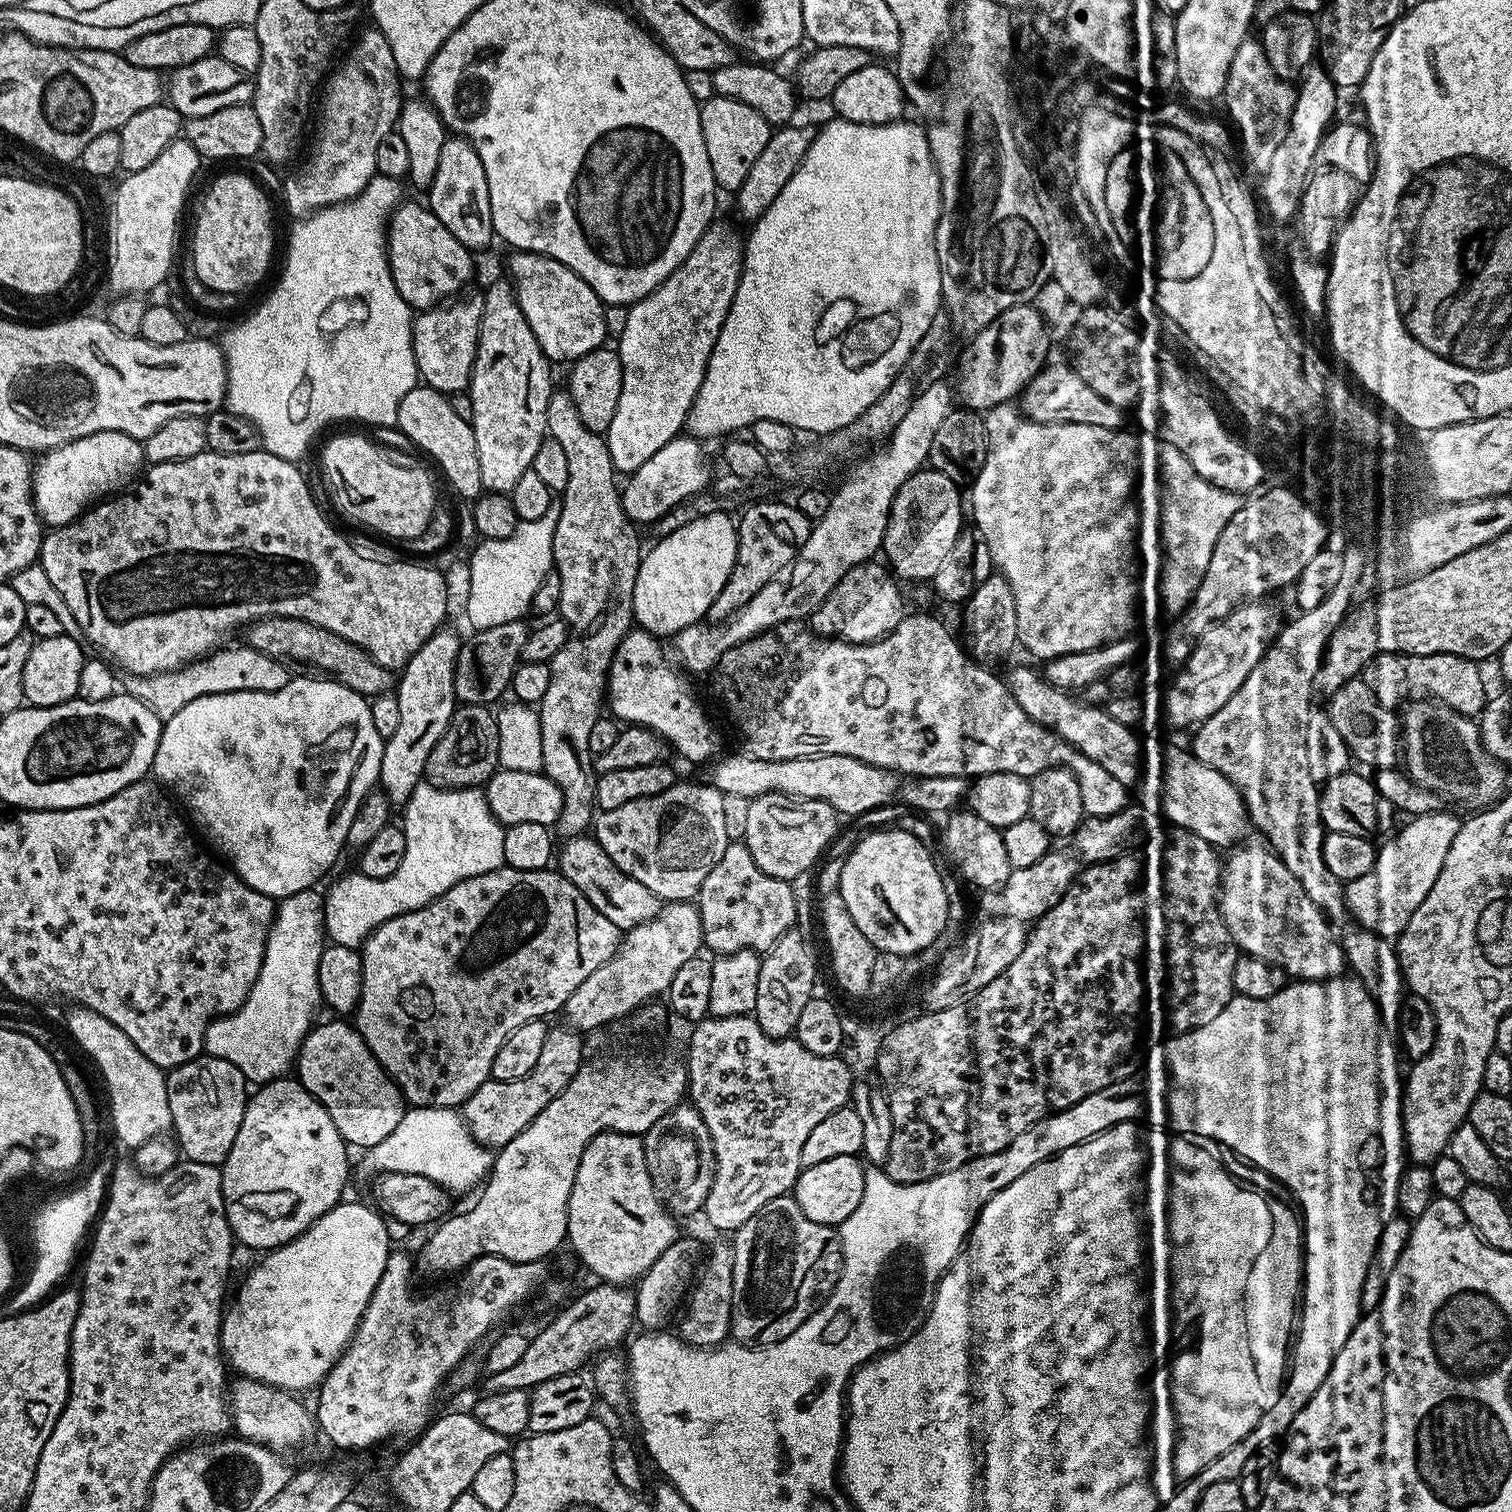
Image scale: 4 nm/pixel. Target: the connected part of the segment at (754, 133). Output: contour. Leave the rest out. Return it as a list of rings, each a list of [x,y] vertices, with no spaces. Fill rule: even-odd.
[[[712,96],[708,101],[700,104],[700,121],[702,122],[702,138],[706,142],[706,154],[710,158],[710,170],[714,170],[717,189],[728,191],[728,194],[735,194],[746,182],[746,174],[750,174],[750,166],[754,166],[758,154],[762,154],[762,149],[766,147],[766,142],[772,137],[773,125],[758,114],[746,102],[734,102],[734,98],[725,96]]]

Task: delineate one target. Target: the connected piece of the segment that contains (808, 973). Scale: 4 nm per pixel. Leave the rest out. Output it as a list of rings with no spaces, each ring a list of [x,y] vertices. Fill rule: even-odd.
[[[799,930],[782,934],[772,949],[763,953],[758,970],[758,1002],[754,1013],[758,1026],[770,1038],[789,1039],[798,1026],[798,1018],[810,1002],[816,988],[816,952]]]

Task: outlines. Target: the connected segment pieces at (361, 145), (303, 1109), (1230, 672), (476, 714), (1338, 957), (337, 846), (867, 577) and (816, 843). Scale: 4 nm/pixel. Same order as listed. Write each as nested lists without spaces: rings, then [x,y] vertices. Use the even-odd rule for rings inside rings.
[[[371,31],[361,34],[344,65],[337,67],[323,85],[324,117],[320,120],[316,149],[284,184],[284,200],[292,218],[310,216],[319,208],[354,199],[377,175],[374,157],[378,146],[400,119],[402,77],[396,69],[390,42],[380,31]]]
[[[269,1079],[268,1083],[261,1084],[249,1095],[248,1105],[242,1118],[242,1126],[238,1126],[238,1138],[234,1138],[234,1146],[230,1146],[230,1154],[225,1158],[220,1168],[220,1177],[222,1178],[222,1198],[226,1206],[226,1218],[232,1227],[233,1237],[240,1240],[248,1248],[260,1248],[259,1250],[271,1250],[280,1248],[286,1242],[298,1238],[305,1232],[312,1223],[322,1214],[326,1214],[336,1204],[341,1203],[344,1187],[348,1184],[348,1152],[349,1145],[344,1143],[342,1134],[338,1134],[338,1126],[334,1126],[334,1118],[326,1114],[326,1110],[315,1100],[303,1086],[300,1085],[299,1079],[276,1080]]]
[[[1263,599],[1253,600],[1235,608],[1226,618],[1219,620],[1194,646],[1190,658],[1179,669],[1174,688],[1162,700],[1162,716],[1172,728],[1188,728],[1203,724],[1206,718],[1218,714],[1238,686],[1246,682],[1250,670],[1258,666],[1273,640],[1280,635],[1282,619],[1272,604]]]
[[[460,704],[442,738],[434,742],[430,758],[426,758],[424,780],[435,788],[480,788],[499,768],[498,726],[493,709],[487,704]]]
[[[1263,843],[1247,844],[1233,847],[1227,853],[1229,856],[1222,864],[1222,887],[1218,892],[1220,916],[1230,930],[1237,949],[1243,955],[1252,956],[1254,960],[1281,968],[1296,980],[1330,980],[1333,976],[1341,975],[1346,968],[1344,949],[1338,943],[1338,936],[1332,933],[1333,925],[1329,917],[1324,915],[1317,904],[1310,902],[1310,894],[1302,890],[1302,882],[1298,882],[1298,878],[1286,870],[1271,847]]]
[[[303,674],[292,679],[273,692],[223,692],[194,698],[194,702],[186,702],[186,706],[182,706],[178,714],[163,721],[158,750],[154,750],[154,762],[150,769],[151,775],[165,789],[173,788],[180,795],[181,802],[188,807],[187,815],[190,820],[192,815],[191,823],[196,823],[204,831],[205,841],[208,839],[210,843],[220,847],[221,854],[232,863],[229,864],[231,871],[235,872],[242,882],[246,882],[246,886],[273,898],[298,894],[298,890],[319,885],[319,880],[331,870],[332,863],[339,858],[340,851],[345,851],[350,822],[354,822],[358,806],[368,797],[369,792],[377,787],[380,779],[380,763],[385,742],[378,730],[374,730],[372,705],[365,697],[359,696],[336,680],[322,680]]]
[[[876,563],[854,566],[836,583],[834,590],[810,617],[810,627],[816,635],[849,640],[851,644],[869,644],[872,640],[881,640],[898,626],[898,622],[902,622],[906,608],[904,596],[900,593],[901,585],[883,563]]]
[[[767,792],[750,800],[742,843],[750,850],[750,858],[754,858],[758,870],[790,882],[798,874],[815,869],[816,859],[836,836],[836,820],[838,813],[827,800]]]

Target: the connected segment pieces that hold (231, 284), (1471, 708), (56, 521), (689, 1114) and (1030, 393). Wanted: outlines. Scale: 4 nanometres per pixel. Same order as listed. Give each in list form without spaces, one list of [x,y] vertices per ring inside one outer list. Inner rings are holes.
[[[228,172],[218,177],[204,196],[196,229],[192,232],[190,267],[210,290],[243,294],[267,274],[275,244],[272,204],[267,194],[250,177],[240,172]]]
[[[1384,652],[1381,656],[1377,656],[1371,665],[1370,690],[1376,696],[1376,701],[1389,710],[1395,710],[1396,707],[1399,709],[1417,694],[1431,694],[1464,716],[1476,718],[1484,711],[1486,703],[1484,676],[1480,673],[1480,668],[1481,665],[1477,661],[1454,654],[1407,656],[1401,652]]]
[[[95,432],[81,440],[51,448],[35,461],[32,469],[32,501],[36,503],[36,513],[45,525],[63,528],[109,494],[127,489],[141,475],[145,464],[143,443],[121,432]]]
[[[695,1106],[684,1107],[670,1109],[642,1136],[652,1184],[660,1193],[665,1208],[677,1217],[699,1213],[703,1209],[716,1177],[714,1142],[710,1138],[710,1130],[706,1130],[706,1122],[702,1122]]]
[[[1049,362],[1041,368],[1039,374],[1032,379],[1018,397],[1019,411],[1028,419],[1043,424],[1085,424],[1086,426],[1102,426],[1103,428],[1123,429],[1125,409],[1106,402],[1094,386],[1089,386],[1078,374],[1071,363],[1055,364]]]

